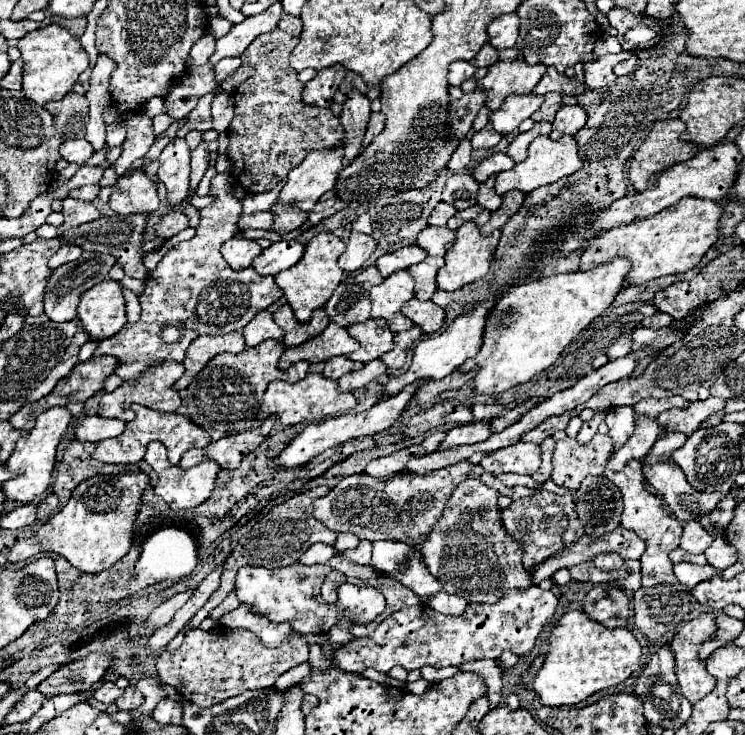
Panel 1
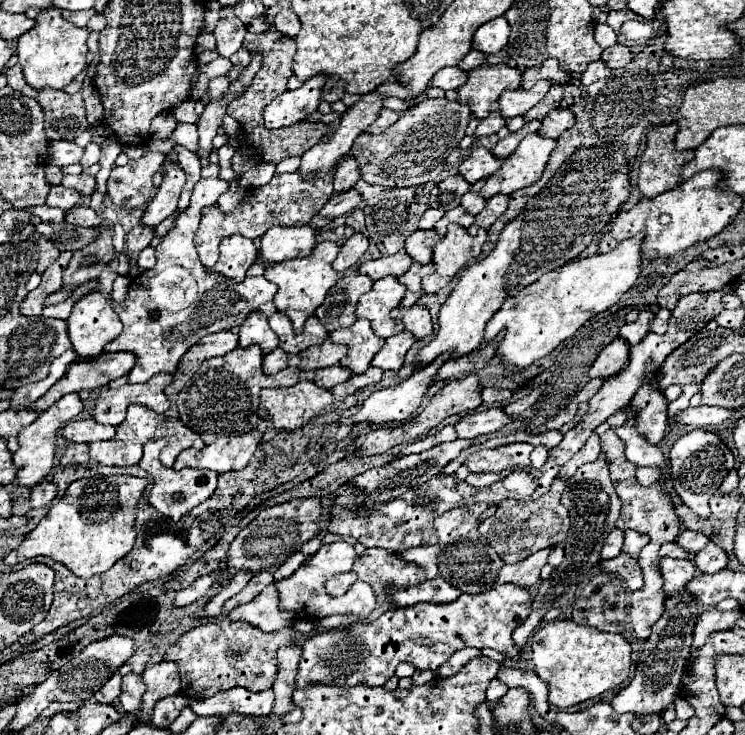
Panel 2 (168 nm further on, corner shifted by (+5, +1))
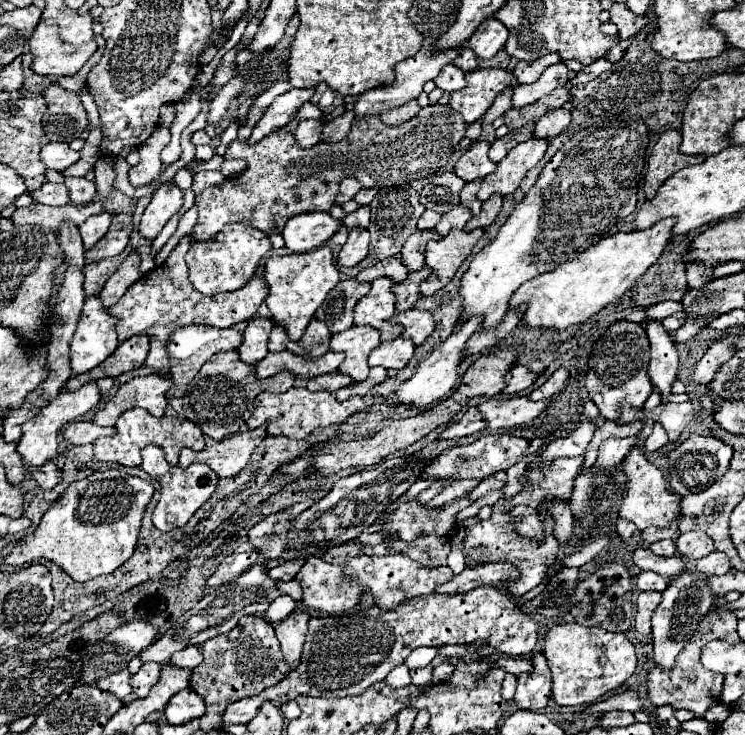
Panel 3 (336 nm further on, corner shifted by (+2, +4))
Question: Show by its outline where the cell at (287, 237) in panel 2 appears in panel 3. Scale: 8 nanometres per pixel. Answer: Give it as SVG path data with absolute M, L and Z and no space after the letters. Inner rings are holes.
M299 213L287 221L281 235L289 251L305 253L329 241L341 225L343 221L331 217L329 213Z

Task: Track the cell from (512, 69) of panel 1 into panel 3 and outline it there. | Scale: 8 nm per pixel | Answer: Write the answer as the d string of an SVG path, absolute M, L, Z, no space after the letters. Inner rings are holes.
M475 69L465 73L467 87L451 93L449 105L463 115L465 123L475 123L489 109L493 99L505 89L515 87L515 75L505 69Z

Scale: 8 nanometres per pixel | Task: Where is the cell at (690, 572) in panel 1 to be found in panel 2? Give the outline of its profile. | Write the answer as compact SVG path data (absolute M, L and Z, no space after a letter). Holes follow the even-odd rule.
M662 558L660 560L660 572L664 578L664 592L674 594L674 592L684 590L684 586L694 578L696 564L692 560Z

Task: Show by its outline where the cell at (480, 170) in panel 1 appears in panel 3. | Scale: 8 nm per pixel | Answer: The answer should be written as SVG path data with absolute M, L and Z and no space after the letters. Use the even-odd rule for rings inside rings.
M477 141L473 143L455 163L455 173L457 177L461 177L463 181L475 181L479 177L485 177L489 173L495 171L495 163L487 157L489 151L489 143L487 141Z

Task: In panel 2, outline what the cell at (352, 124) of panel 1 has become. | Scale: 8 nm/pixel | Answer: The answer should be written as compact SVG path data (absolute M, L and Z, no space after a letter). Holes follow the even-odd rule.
M346 154L338 162L338 168L336 168L336 174L334 174L334 192L344 192L344 190L354 188L354 184L358 180L360 180L358 162L354 160L352 154Z

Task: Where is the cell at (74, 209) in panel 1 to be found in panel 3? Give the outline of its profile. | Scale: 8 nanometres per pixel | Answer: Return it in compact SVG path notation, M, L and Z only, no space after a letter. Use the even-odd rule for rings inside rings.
M99 213L89 217L85 223L79 225L79 233L83 237L83 245L85 249L91 249L97 241L101 241L101 237L107 233L109 225L111 225L111 215L109 213Z

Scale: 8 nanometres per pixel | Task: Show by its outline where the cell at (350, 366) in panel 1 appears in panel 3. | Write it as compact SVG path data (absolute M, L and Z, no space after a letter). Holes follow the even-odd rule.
M335 371L335 373L327 373L327 375L319 375L319 377L309 379L307 389L309 391L331 391L333 393L341 387L347 387L349 383L353 383L349 375L343 375L343 373Z

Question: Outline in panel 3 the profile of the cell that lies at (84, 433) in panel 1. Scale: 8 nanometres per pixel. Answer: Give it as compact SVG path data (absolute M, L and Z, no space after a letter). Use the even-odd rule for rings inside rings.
M73 421L69 423L63 435L71 445L87 445L101 435L113 435L113 433L115 433L115 427L97 427L91 421Z

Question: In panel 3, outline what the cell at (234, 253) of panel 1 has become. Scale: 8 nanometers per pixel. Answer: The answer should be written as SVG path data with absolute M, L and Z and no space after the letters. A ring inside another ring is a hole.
M229 223L217 237L211 237L209 241L197 241L187 251L187 265L189 265L189 279L193 283L193 289L197 289L201 295L213 297L223 291L237 291L247 285L247 281L253 277L261 257L271 249L269 235L263 231L241 225L241 223Z

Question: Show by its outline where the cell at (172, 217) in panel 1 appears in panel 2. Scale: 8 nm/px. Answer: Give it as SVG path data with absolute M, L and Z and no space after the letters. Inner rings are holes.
M140 224L140 226L136 226L136 228L130 230L130 236L126 238L126 246L128 246L126 254L128 254L130 266L136 266L138 254L140 254L146 246L150 246L150 240L152 240L154 236L156 236L154 228L150 228L150 226L146 226L146 224Z

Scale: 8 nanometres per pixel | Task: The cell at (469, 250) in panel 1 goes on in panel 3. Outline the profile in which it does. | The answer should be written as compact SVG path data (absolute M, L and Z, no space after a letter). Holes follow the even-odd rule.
M455 229L439 241L429 241L425 249L425 265L433 273L421 283L421 295L431 297L443 289L455 277L459 265L473 253L473 247L481 237L483 229L473 229L471 233Z

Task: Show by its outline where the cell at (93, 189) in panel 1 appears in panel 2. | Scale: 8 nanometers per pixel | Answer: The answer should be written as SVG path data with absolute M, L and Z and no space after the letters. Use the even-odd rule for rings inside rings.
M52 186L46 204L48 206L56 206L60 210L70 210L72 206L76 206L80 202L82 196L78 196L78 192L74 192L74 188L64 188L64 186Z

